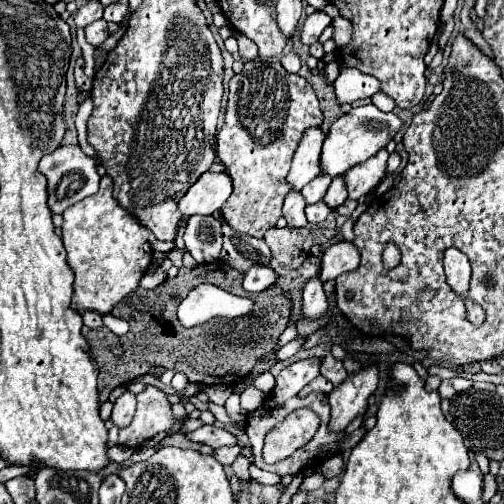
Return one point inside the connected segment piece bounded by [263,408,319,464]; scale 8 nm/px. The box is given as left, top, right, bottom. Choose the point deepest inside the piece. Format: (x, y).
(297, 429)

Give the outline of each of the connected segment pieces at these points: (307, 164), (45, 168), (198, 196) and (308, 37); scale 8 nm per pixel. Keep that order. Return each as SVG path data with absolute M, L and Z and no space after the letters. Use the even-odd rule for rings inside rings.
M321 126L307 128L303 132L303 138L293 156L291 170L287 174L287 182L289 182L291 190L301 190L307 182L311 182L313 178L317 178L321 174L319 154L321 154L323 140L325 140L325 132L321 130Z
M59 146L55 152L47 154L39 162L39 170L47 178L47 194L49 194L49 208L53 214L63 214L63 210L99 190L99 174L97 174L97 160L83 154L79 146Z
M205 172L179 200L179 210L187 218L193 214L217 214L229 196L231 196L229 174Z
M315 12L311 16L307 16L307 20L303 22L303 30L301 30L301 40L305 44L315 44L321 36L321 32L331 24L331 16L327 16L325 12Z

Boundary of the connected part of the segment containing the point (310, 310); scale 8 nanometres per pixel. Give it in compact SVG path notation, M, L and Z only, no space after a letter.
M315 276L303 288L303 316L307 320L319 320L327 310L329 304L323 292L323 282L319 280L319 276Z

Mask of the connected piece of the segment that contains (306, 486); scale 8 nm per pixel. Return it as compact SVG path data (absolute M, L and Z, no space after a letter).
M315 472L315 474L311 474L309 478L303 480L303 484L301 484L299 490L309 490L311 492L311 490L317 490L323 482L325 482L325 476L321 472Z

